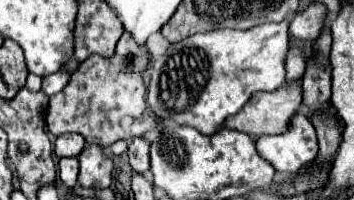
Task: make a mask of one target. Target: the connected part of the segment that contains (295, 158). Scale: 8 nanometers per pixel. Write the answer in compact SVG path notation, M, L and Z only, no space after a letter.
M297 112L291 118L287 132L275 136L259 136L255 148L263 160L267 160L277 172L291 174L313 162L317 156L317 136L311 120Z

